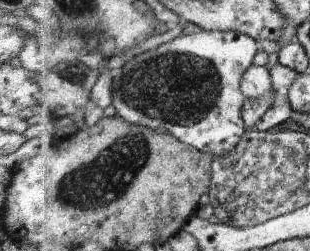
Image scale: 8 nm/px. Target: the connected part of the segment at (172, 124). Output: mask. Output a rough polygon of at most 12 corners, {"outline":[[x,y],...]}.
{"outline":[[201,29],[133,57],[113,106],[214,157],[247,130],[258,42]]}

